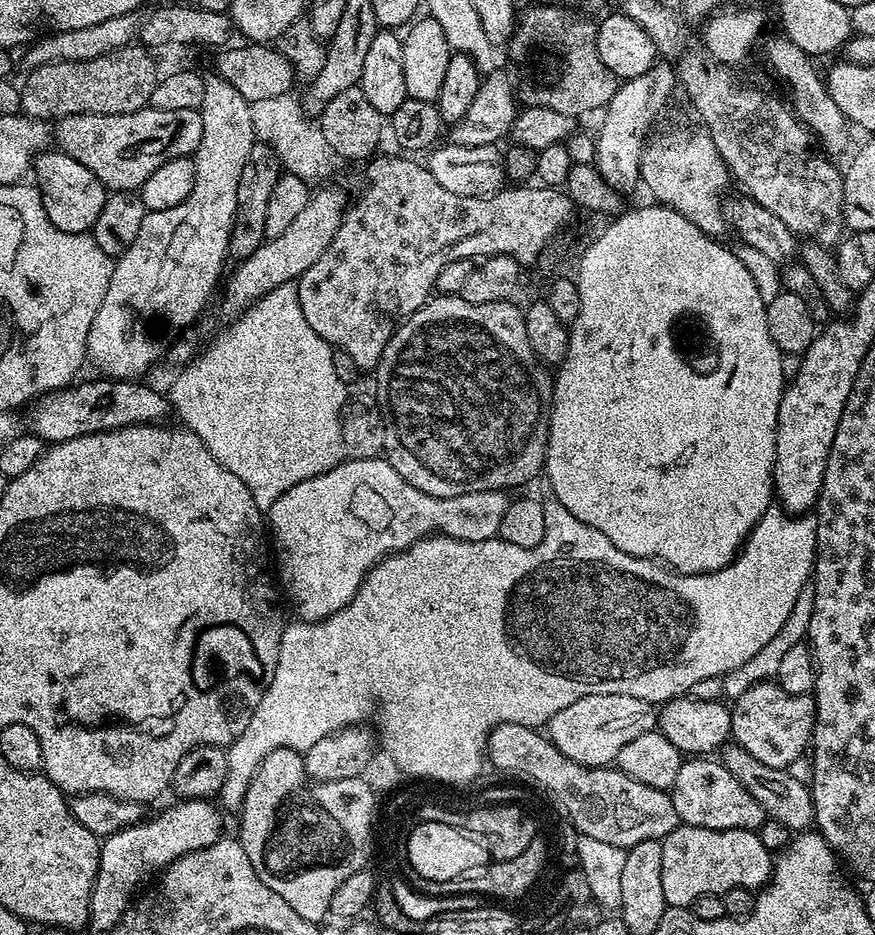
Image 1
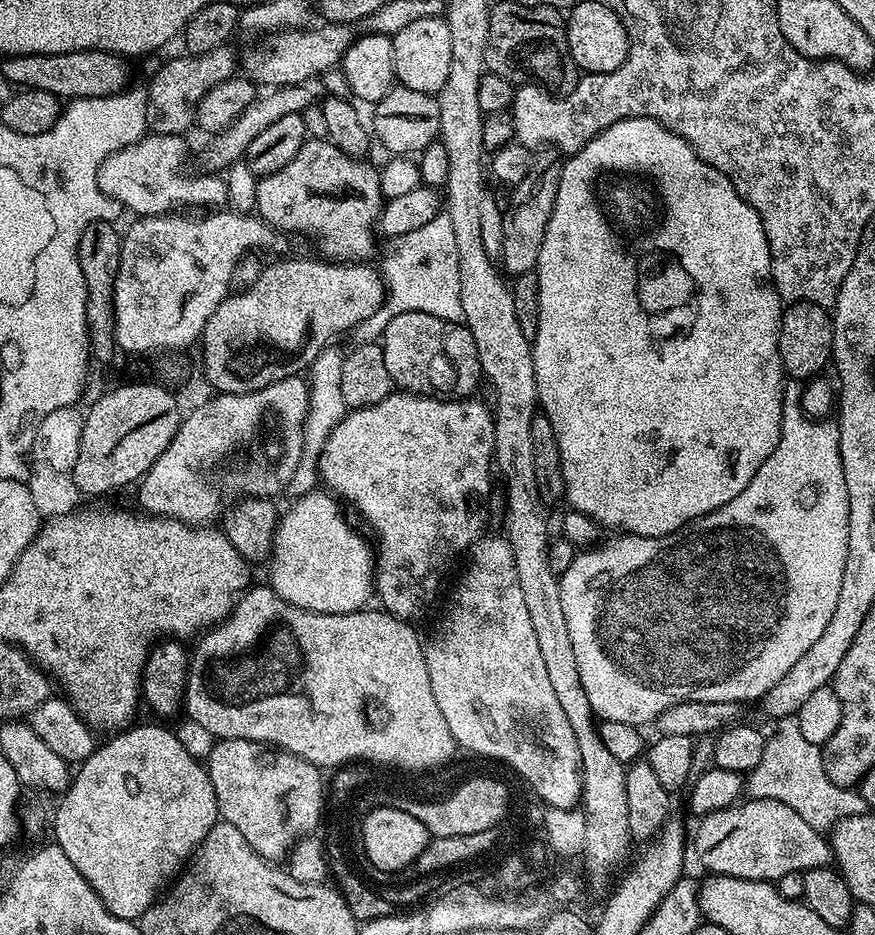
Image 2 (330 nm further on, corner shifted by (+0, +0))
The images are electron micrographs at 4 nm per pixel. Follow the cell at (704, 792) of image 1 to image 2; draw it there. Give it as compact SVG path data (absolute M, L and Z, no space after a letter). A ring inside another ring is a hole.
M748 798L731 804L729 808L707 812L699 817L697 824L700 825L696 828L696 856L702 867L718 876L774 882L782 878L782 874L829 867L834 860L829 837L821 829L810 826L810 822L805 822L795 810L790 810L790 806L782 806L782 802Z

